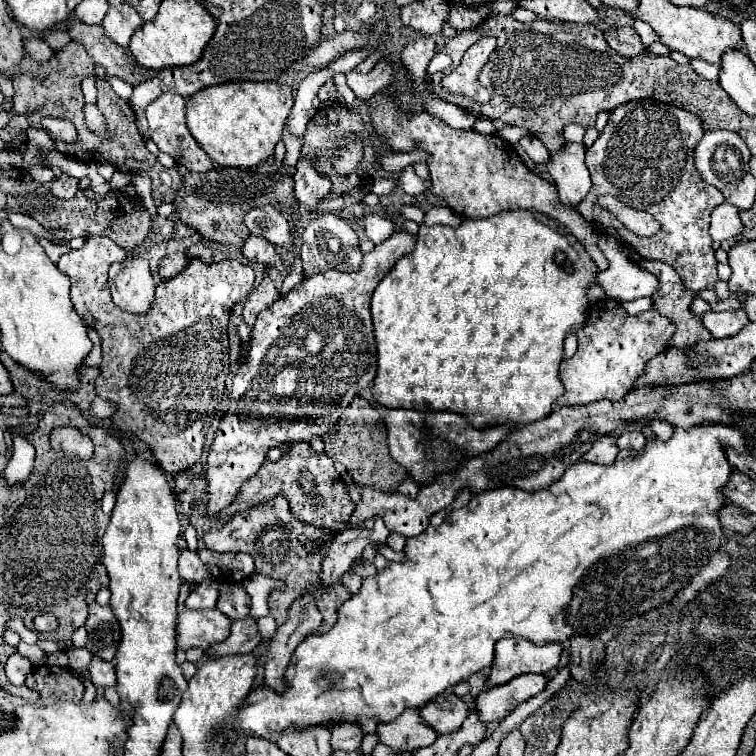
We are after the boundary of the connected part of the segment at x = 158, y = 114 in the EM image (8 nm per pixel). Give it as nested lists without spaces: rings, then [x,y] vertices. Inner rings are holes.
[[[163,93],[145,107],[145,113],[147,113],[147,121],[149,121],[149,135],[151,135],[153,143],[159,147],[159,151],[171,155],[177,163],[181,163],[189,171],[201,173],[201,171],[209,171],[209,167],[213,167],[209,155],[197,145],[197,141],[193,141],[193,137],[185,125],[185,97],[181,97],[177,93]]]

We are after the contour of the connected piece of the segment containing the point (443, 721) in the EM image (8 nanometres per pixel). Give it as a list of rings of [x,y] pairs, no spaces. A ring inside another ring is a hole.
[[[439,693],[439,697],[433,697],[429,703],[421,707],[423,721],[437,729],[437,733],[441,735],[459,729],[467,715],[469,715],[467,703],[455,693]]]

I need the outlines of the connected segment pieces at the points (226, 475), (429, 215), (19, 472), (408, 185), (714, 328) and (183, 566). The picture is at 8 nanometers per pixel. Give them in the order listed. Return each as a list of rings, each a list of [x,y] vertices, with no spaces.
[[[397,231],[383,243],[375,245],[375,249],[363,257],[363,263],[357,271],[339,273],[331,269],[307,277],[297,287],[293,287],[289,295],[277,299],[271,307],[257,315],[251,331],[247,363],[241,365],[237,375],[233,377],[229,407],[235,409],[223,415],[207,457],[205,515],[211,521],[217,521],[221,509],[227,509],[233,503],[239,487],[259,471],[271,447],[281,447],[291,441],[311,441],[313,435],[323,439],[325,435],[337,433],[339,417],[333,415],[335,409],[341,405],[349,405],[351,399],[359,395],[361,389],[367,389],[377,375],[375,331],[371,321],[373,291],[393,269],[393,265],[405,253],[411,253],[415,249],[415,243],[417,237],[413,233]]]
[[[433,207],[425,213],[425,225],[437,225],[437,223],[457,227],[461,223],[461,217],[453,213],[449,207]]]
[[[13,429],[13,455],[7,461],[5,471],[3,471],[5,483],[11,487],[11,485],[19,485],[27,481],[33,471],[33,463],[35,463],[33,443],[25,435]]]
[[[411,165],[403,169],[399,183],[401,183],[401,189],[405,193],[423,193],[425,189],[429,189],[429,181],[423,181],[421,183],[421,179],[415,175],[415,171],[413,171]]]
[[[737,309],[737,311],[709,311],[703,315],[703,325],[711,331],[711,335],[715,339],[725,339],[731,335],[737,335],[749,321],[745,309]]]
[[[191,549],[181,551],[181,555],[179,555],[179,573],[189,583],[201,583],[203,579],[209,577],[209,569],[199,559],[197,551],[191,551]]]

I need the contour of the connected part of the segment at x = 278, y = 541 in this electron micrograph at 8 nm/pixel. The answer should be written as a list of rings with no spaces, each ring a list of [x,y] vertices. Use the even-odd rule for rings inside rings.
[[[277,495],[271,501],[255,507],[255,509],[233,515],[231,521],[227,525],[223,525],[219,531],[211,529],[209,533],[205,533],[205,545],[207,545],[207,549],[218,553],[251,553],[253,559],[255,559],[255,571],[257,573],[285,583],[283,591],[273,589],[273,593],[269,597],[269,613],[277,621],[277,625],[283,625],[287,621],[287,611],[289,611],[289,607],[295,599],[303,597],[305,593],[313,593],[317,609],[323,615],[323,623],[315,631],[315,633],[321,635],[321,633],[327,633],[329,629],[333,629],[333,625],[337,623],[337,617],[339,617],[339,607],[347,599],[351,599],[353,593],[341,581],[337,581],[335,585],[323,587],[321,579],[319,579],[321,577],[321,563],[323,563],[323,557],[325,557],[327,549],[331,547],[331,543],[335,539],[335,531],[325,529],[325,545],[317,545],[317,549],[313,549],[309,553],[305,551],[305,545],[299,543],[301,535],[305,535],[311,541],[317,541],[317,539],[323,537],[323,531],[313,527],[313,525],[297,521],[291,515],[285,497]]]

